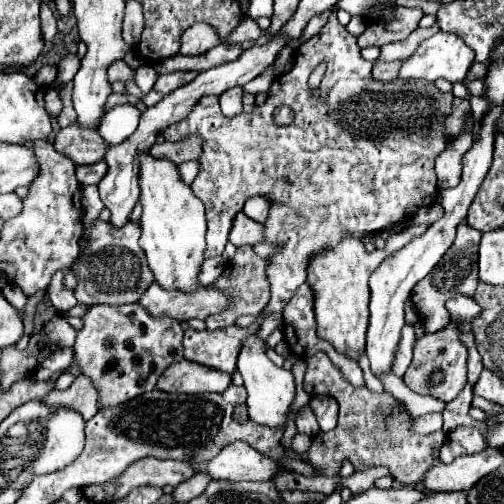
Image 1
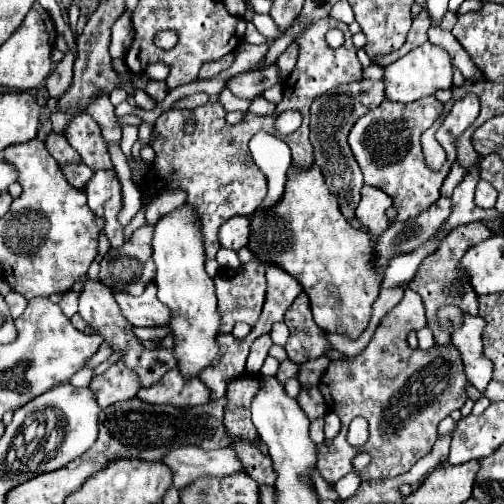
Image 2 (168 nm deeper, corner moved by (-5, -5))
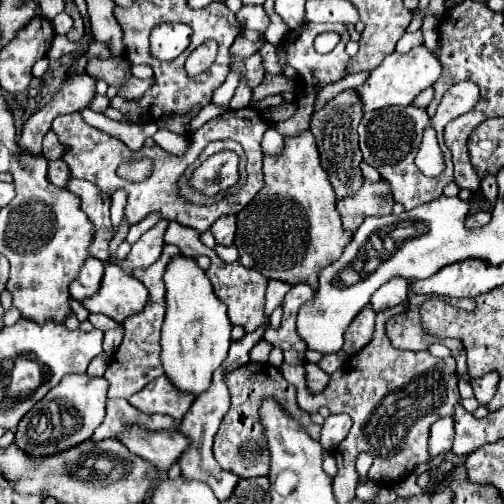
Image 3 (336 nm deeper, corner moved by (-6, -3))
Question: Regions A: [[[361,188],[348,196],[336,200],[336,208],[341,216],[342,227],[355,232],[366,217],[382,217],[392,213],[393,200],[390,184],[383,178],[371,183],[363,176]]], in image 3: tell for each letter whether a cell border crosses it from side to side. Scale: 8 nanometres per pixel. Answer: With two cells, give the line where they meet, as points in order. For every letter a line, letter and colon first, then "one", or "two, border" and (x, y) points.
A: one

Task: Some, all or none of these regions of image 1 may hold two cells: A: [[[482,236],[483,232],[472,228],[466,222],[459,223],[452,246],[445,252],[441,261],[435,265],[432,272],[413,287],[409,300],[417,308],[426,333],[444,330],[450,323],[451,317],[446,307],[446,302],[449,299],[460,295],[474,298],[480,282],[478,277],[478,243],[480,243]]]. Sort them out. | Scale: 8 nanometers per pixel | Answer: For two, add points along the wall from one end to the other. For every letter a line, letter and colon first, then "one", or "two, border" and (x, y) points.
A: one

